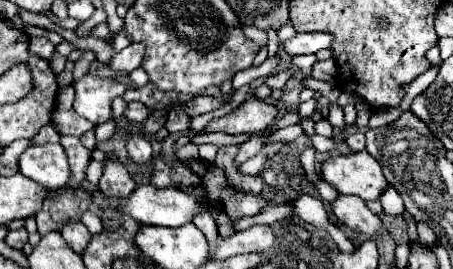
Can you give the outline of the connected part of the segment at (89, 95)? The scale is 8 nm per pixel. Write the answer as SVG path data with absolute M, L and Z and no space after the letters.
M85 74L79 80L73 80L75 102L73 110L93 124L111 120L111 102L117 96L123 96L127 86L115 78L99 78Z

